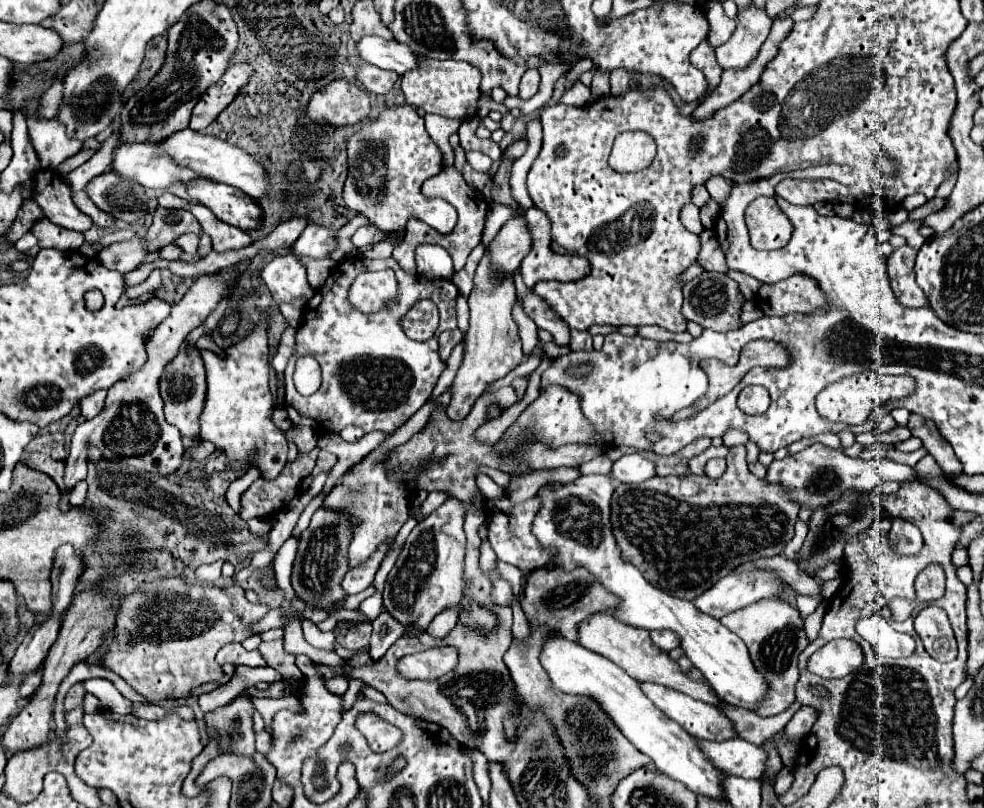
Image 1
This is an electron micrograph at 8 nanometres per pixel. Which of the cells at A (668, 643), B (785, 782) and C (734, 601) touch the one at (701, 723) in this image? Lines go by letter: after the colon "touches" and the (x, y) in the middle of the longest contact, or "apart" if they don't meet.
A: apart
B: apart
C: apart

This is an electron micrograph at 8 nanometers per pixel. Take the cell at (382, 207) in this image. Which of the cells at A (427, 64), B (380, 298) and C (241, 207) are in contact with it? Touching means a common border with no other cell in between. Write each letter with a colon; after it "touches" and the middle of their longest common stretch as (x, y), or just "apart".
A: touches (411, 107)
B: apart
C: apart

